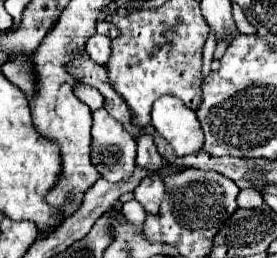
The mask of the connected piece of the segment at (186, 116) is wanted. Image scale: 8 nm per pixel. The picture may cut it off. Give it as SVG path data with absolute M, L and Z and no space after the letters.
M162 96L154 102L152 126L172 146L178 158L198 152L204 144L204 134L194 110L186 108L182 100L174 96Z

